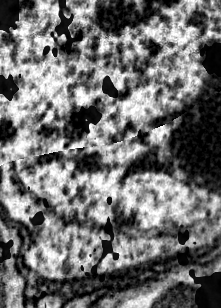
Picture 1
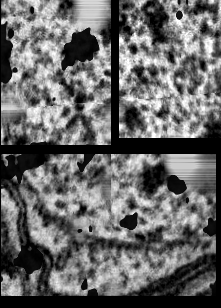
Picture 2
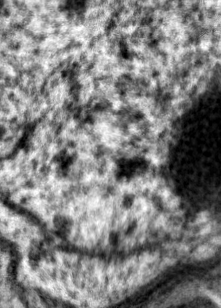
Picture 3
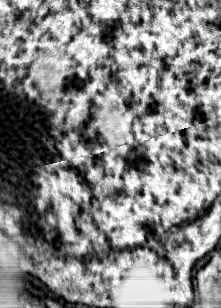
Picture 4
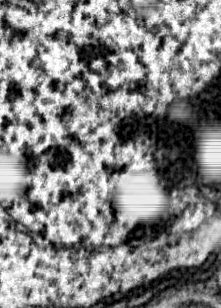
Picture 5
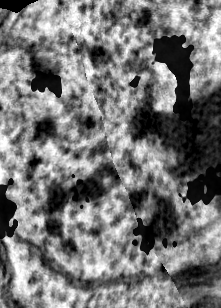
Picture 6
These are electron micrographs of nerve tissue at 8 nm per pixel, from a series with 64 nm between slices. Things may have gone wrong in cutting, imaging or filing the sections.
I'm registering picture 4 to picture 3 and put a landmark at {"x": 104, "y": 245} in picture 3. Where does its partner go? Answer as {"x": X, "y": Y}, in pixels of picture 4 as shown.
{"x": 102, "y": 244}

